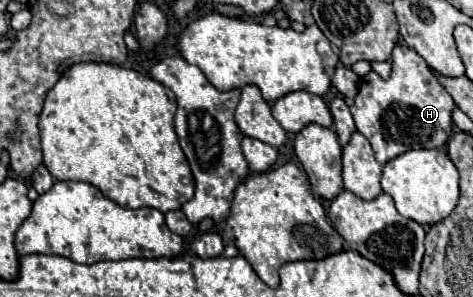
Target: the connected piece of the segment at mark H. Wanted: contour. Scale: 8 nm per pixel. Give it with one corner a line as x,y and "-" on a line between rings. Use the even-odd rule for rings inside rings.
396,46
394,48
394,58
392,58
392,74
384,80
376,72
368,72
366,76
360,78
360,90
356,94
356,102
350,108
356,128
360,134
368,138
372,144
372,150
376,154
376,160
380,164
386,164
390,158
396,158
402,152
414,150
414,148
440,148
448,142
450,132
452,132
452,114
454,100
450,94
440,86
428,64
408,46

